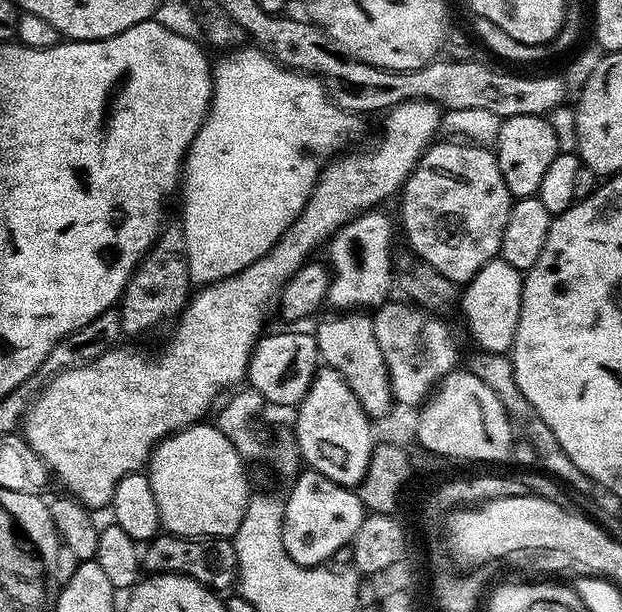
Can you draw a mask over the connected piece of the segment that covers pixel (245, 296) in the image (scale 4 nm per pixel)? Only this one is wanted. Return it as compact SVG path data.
M410 100L399 104L382 117L383 133L379 136L379 148L367 148L364 152L344 151L328 160L313 186L309 202L280 240L260 260L245 266L245 270L218 280L215 284L202 285L186 301L174 325L175 333L171 340L164 342L160 352L150 356L139 348L113 346L101 354L101 358L85 366L67 368L46 381L25 417L25 439L46 462L54 477L69 488L67 490L74 499L92 510L106 509L117 490L117 482L140 471L150 461L151 453L160 440L180 432L182 428L200 423L206 417L203 415L210 410L211 403L226 388L234 389L244 383L251 351L265 332L263 319L278 301L279 293L289 278L293 278L293 274L297 274L297 270L301 270L301 266L312 259L311 252L318 248L320 251L331 236L341 230L341 226L362 212L378 209L382 200L389 199L394 192L396 195L402 189L415 165L436 139L435 131L440 131L444 115L444 109L432 100Z

